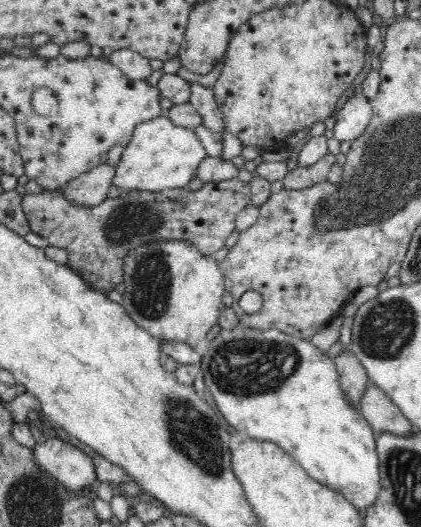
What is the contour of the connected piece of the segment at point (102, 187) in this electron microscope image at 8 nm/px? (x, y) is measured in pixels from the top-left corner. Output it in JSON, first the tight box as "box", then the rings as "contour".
{"box":[58,164,115,207],"contour":[[[100,164],[66,182],[58,187],[58,190],[72,204],[95,207],[107,199],[106,193],[112,185],[111,179],[114,174],[115,167]]]}

